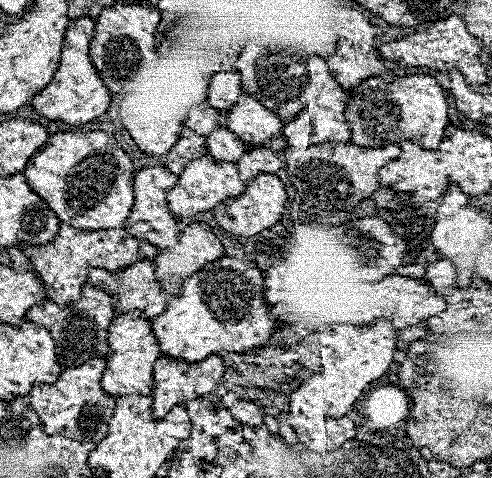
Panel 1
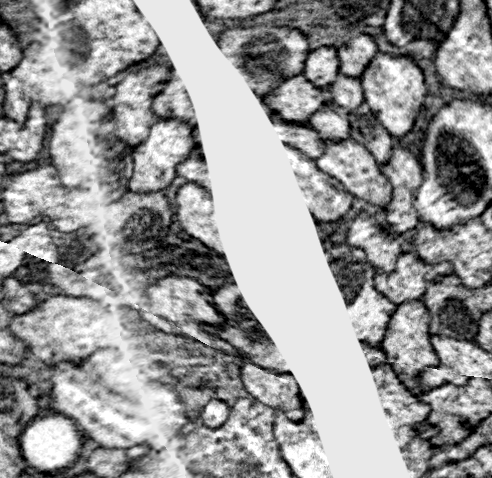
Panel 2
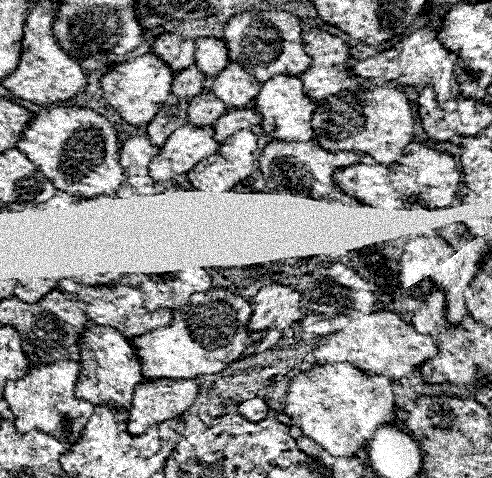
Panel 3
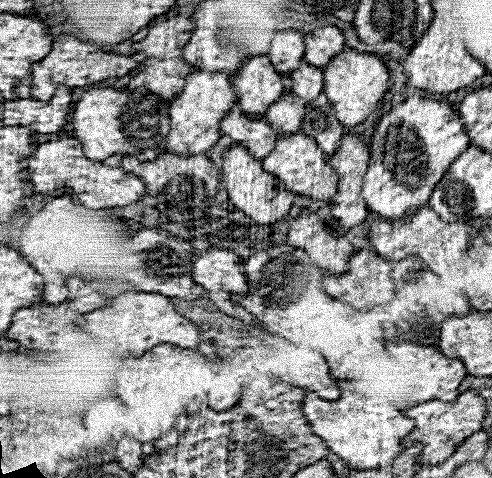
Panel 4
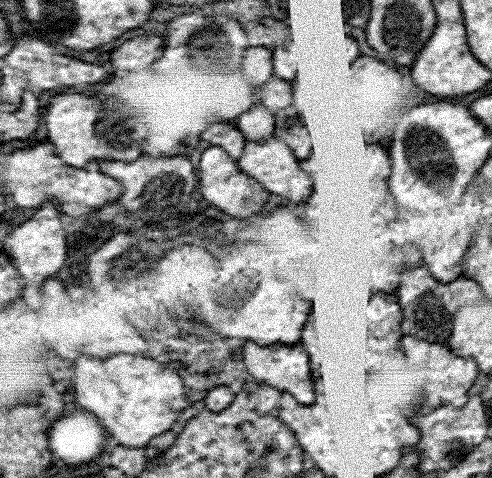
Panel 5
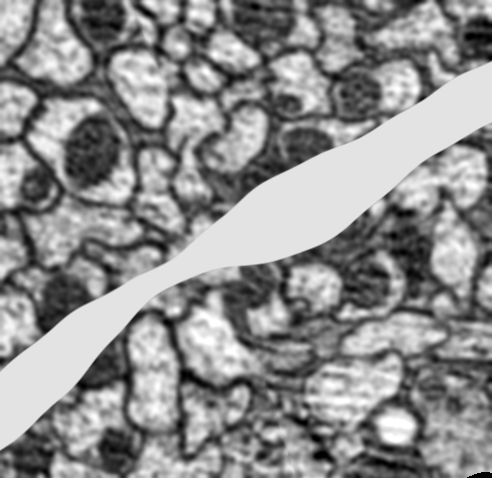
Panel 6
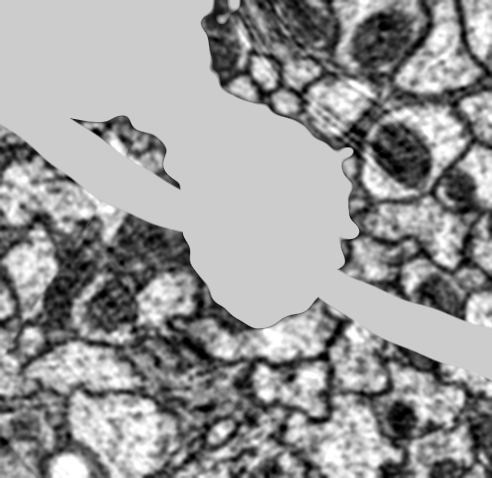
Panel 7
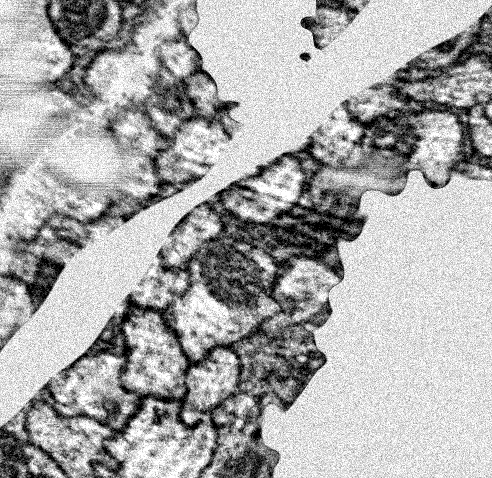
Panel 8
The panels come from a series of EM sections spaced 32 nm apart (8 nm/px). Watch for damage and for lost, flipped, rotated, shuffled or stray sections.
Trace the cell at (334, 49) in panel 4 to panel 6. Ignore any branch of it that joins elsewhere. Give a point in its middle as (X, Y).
(165, 6)

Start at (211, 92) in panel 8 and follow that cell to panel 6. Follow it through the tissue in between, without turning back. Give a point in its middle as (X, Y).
(203, 76)

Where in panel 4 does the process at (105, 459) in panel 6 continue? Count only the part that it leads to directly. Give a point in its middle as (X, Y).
(424, 374)

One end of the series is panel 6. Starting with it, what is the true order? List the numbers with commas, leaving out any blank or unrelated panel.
6, 1, 7, 5, 3, 2, 4, 8

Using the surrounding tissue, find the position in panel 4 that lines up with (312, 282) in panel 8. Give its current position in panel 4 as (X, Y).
(217, 272)

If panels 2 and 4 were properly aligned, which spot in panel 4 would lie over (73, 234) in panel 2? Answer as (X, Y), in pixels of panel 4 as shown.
(101, 213)

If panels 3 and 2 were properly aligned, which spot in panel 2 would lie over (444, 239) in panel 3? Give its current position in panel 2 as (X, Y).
(13, 238)

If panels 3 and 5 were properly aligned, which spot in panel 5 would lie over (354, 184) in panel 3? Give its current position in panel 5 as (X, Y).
(104, 193)

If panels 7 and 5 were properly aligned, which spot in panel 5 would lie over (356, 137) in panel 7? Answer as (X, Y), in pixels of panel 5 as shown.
(386, 133)

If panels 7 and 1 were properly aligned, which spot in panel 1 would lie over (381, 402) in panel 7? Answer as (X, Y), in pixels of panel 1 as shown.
(107, 404)

